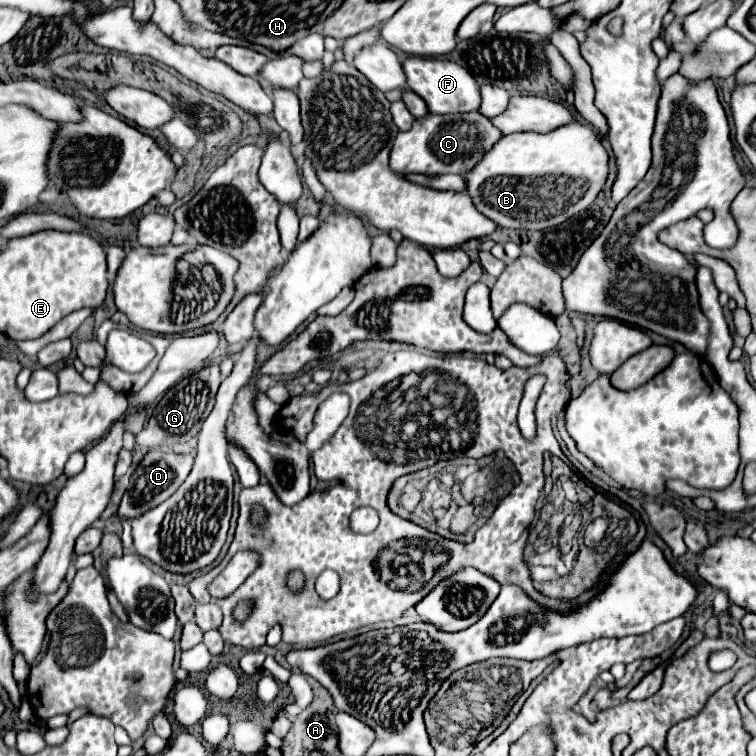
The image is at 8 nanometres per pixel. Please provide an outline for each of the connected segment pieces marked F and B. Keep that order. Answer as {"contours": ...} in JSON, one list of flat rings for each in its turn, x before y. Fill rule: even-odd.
{"contours":[[[406,57,402,61,408,87,418,93,430,113,446,115,446,113,468,113,468,111,478,111,482,97,480,97,480,85,476,79,458,63,446,61,446,59,420,59,420,57]],[[570,123,546,135,512,133,502,137,484,161,466,175,476,209,496,225,516,231,556,227,586,211,608,179,608,151,598,133,584,123]]]}

